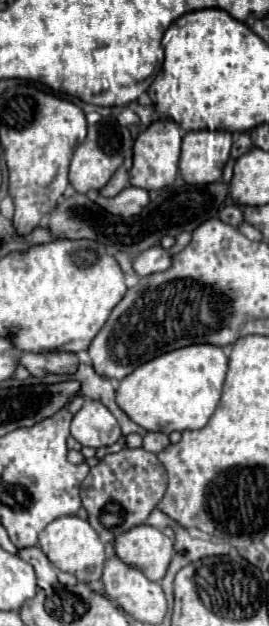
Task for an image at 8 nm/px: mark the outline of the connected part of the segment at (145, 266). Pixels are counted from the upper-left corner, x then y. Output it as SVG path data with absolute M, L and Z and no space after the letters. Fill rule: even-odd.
M155 245L155 247L149 247L147 251L143 251L141 255L137 255L133 267L139 277L147 277L151 273L169 269L171 263L173 263L171 253L167 249L163 249L161 245Z

